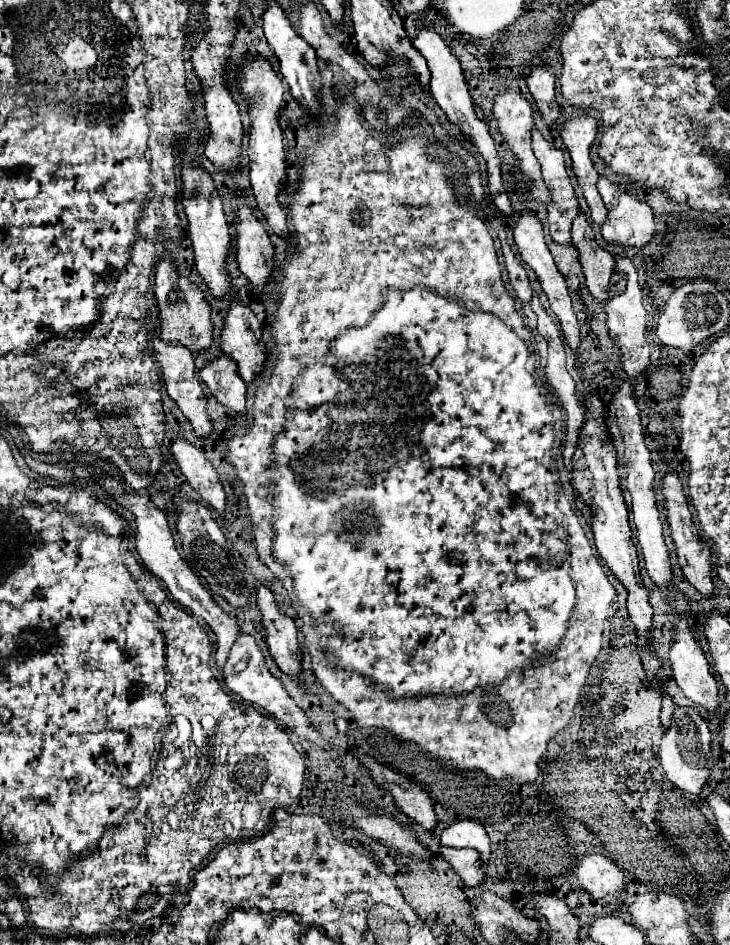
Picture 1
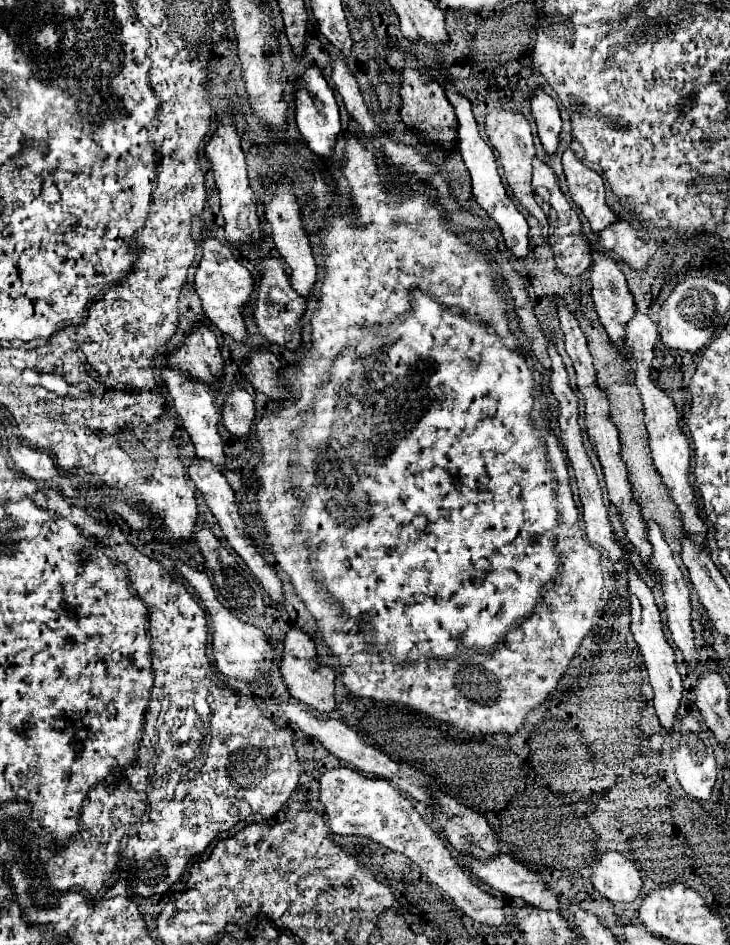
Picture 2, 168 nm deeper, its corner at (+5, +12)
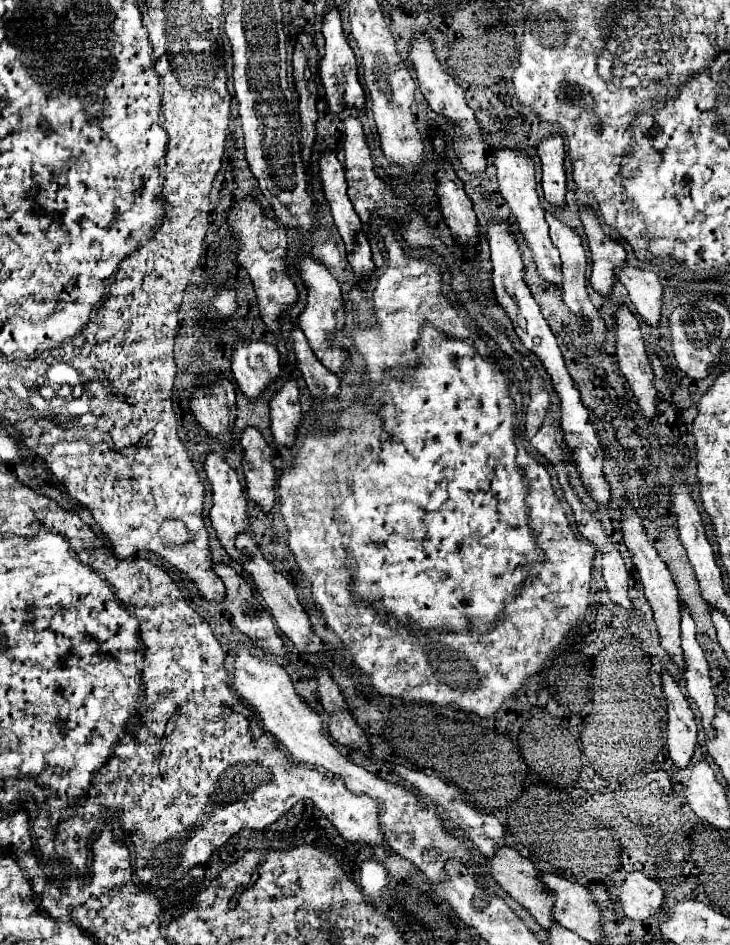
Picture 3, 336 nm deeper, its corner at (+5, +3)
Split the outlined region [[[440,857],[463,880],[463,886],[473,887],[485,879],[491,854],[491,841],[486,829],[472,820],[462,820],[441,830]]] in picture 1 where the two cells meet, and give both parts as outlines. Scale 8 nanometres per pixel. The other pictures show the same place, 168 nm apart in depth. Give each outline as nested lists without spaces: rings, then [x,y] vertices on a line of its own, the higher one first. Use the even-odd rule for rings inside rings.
[[[462,820],[441,830],[440,843],[443,846],[471,848],[477,850],[480,860],[488,863],[491,841],[486,829],[472,820]]]
[[[439,847],[440,857],[463,880],[463,886],[473,887],[485,879],[487,863],[482,862],[477,850],[471,848]]]

